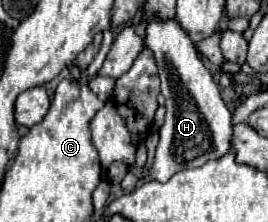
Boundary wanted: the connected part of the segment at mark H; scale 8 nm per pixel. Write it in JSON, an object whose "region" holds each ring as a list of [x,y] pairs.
{"region":[[[153,19],[153,23],[147,25],[147,45],[155,53],[161,77],[161,93],[167,99],[167,115],[159,131],[159,145],[151,165],[151,177],[155,181],[167,181],[177,171],[201,167],[211,159],[221,159],[231,149],[233,115],[221,99],[219,87],[211,73],[201,63],[191,39],[185,35],[185,31],[181,31],[175,19],[165,23]]]}

